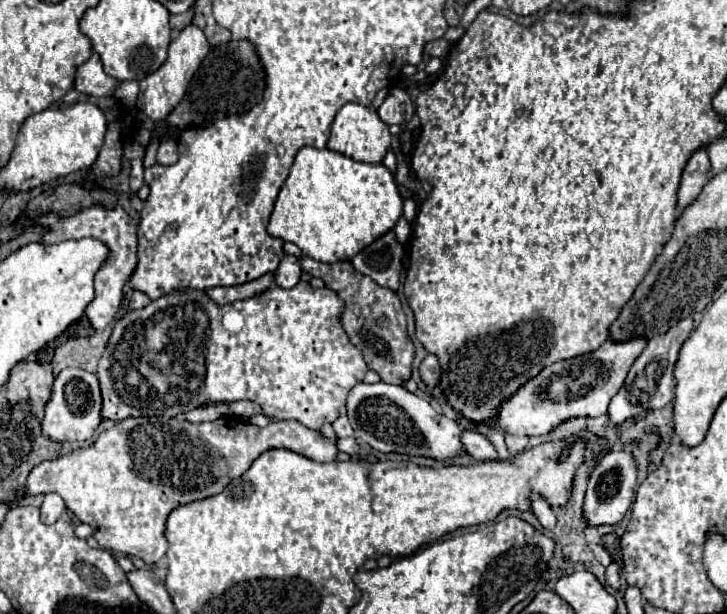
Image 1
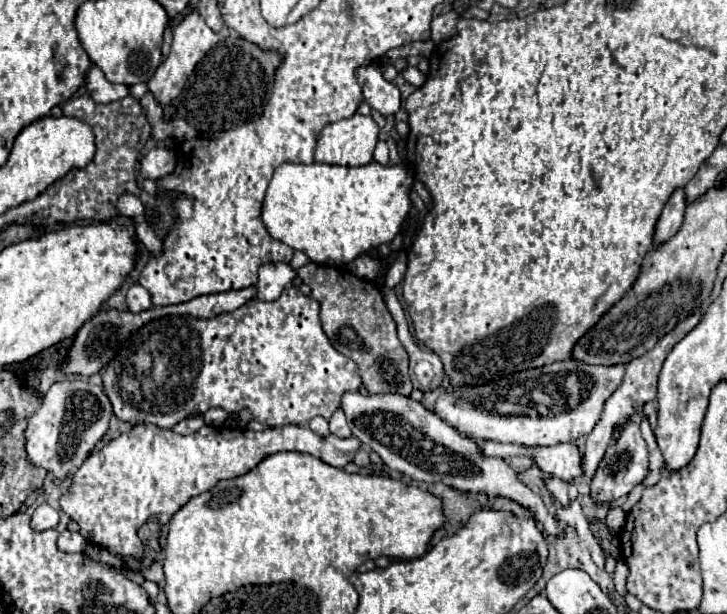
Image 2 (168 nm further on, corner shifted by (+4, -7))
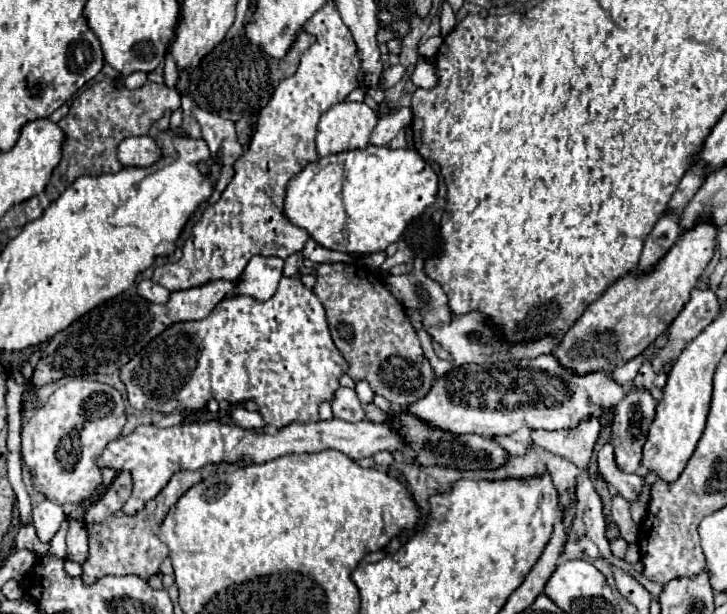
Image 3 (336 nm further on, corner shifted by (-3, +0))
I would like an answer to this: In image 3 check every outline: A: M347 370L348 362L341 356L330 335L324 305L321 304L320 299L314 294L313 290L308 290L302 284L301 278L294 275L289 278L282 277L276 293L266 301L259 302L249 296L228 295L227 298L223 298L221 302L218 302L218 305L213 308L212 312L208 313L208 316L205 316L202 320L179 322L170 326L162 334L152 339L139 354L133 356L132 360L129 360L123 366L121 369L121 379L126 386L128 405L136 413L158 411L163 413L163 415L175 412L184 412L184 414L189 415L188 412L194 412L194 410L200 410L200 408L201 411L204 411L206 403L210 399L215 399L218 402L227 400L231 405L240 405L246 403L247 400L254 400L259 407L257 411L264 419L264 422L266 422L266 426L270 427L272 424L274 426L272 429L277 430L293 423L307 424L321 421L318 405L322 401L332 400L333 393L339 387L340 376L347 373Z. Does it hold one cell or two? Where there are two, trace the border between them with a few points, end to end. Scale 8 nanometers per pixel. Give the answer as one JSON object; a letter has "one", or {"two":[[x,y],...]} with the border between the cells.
{"A":"one"}

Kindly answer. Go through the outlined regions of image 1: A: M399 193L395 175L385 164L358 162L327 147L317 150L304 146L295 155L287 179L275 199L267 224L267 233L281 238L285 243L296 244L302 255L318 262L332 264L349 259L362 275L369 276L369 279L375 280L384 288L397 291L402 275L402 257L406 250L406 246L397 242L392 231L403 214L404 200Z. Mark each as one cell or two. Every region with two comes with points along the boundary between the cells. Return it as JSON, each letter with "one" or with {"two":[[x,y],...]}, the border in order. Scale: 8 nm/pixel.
{"A":{"two":[[391,231],[387,231],[377,237],[349,260]]}}

